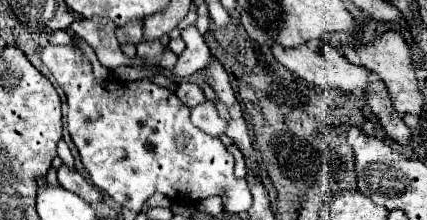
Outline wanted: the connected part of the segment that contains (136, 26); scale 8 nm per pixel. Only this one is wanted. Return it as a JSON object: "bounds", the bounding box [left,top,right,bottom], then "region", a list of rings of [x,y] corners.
{"bounds":[116,21,144,45],"region":[[[134,21],[134,23],[128,23],[124,27],[118,27],[116,29],[116,37],[122,45],[126,45],[128,41],[132,45],[138,45],[142,39],[144,39],[144,33],[142,33],[142,23],[140,21]]]}

